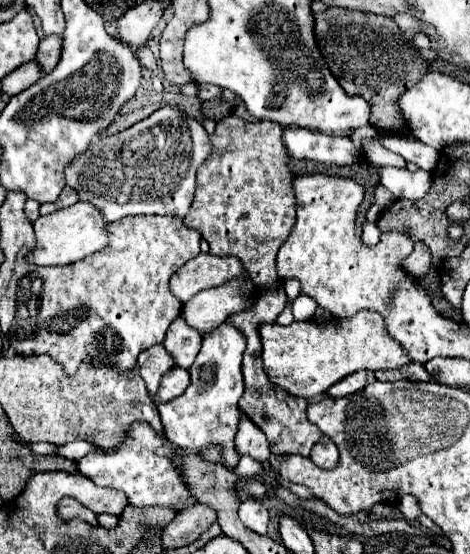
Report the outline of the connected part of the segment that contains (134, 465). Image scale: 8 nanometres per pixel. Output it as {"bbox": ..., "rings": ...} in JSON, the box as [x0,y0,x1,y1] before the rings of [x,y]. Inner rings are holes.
{"bbox":[78,423,196,511],"rings":[[[134,423],[128,431],[122,451],[114,455],[90,453],[78,461],[78,471],[100,487],[112,487],[126,493],[132,505],[166,505],[174,511],[182,511],[196,499],[186,491],[186,485],[178,477],[174,461],[154,453],[158,447],[162,447],[162,439],[148,425]]]}

